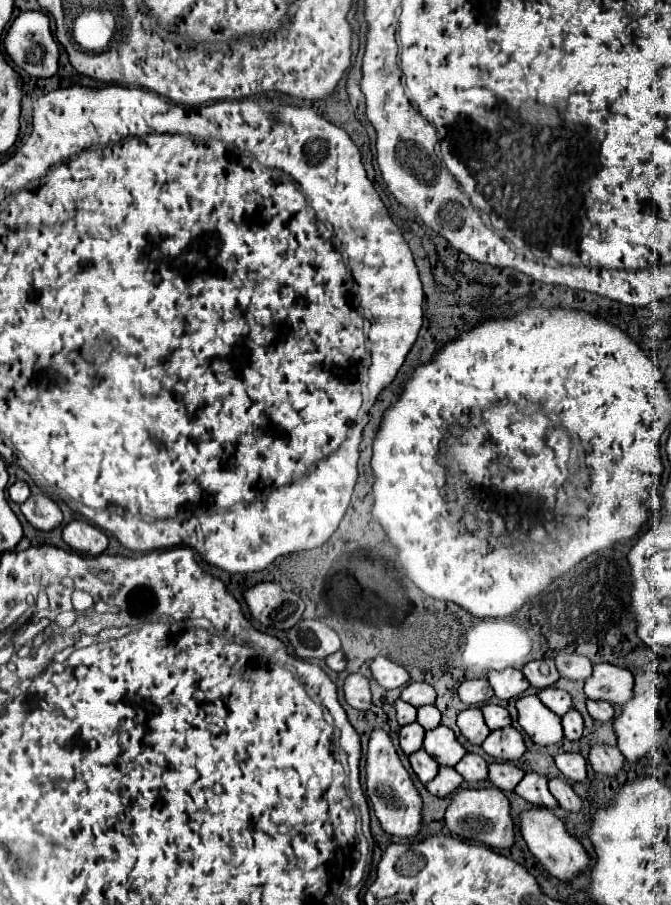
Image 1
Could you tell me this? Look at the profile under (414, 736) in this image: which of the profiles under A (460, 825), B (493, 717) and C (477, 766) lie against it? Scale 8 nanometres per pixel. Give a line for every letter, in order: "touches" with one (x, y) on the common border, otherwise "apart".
A: apart
B: apart
C: apart

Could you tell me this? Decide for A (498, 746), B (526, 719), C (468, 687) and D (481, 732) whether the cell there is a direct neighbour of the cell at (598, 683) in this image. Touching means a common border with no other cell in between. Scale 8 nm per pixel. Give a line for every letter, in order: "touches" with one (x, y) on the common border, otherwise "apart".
A: apart
B: apart
C: apart
D: apart

